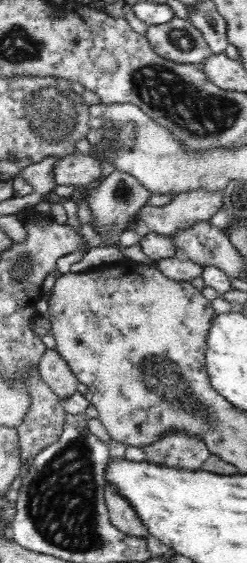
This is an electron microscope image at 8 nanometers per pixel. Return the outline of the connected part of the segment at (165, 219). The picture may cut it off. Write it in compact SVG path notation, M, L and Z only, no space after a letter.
M189 189L163 206L143 205L137 213L138 219L149 231L174 238L179 229L211 219L217 210L223 209L222 195L223 191Z

